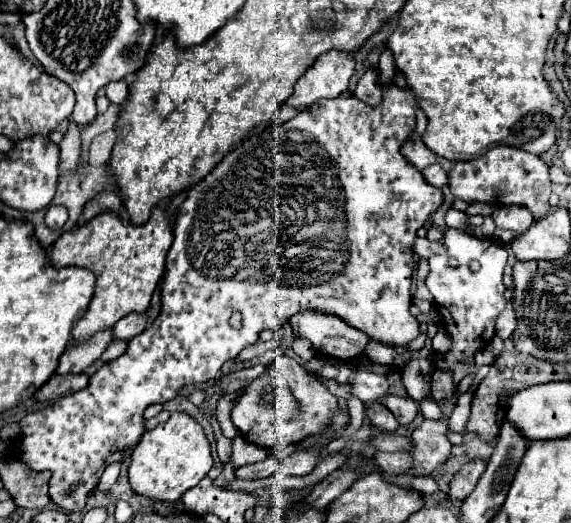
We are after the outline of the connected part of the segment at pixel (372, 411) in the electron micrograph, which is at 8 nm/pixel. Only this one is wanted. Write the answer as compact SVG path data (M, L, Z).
M379 402L367 406L367 416L369 416L371 424L373 424L379 432L383 432L383 434L395 432L395 430L399 428L399 420L397 420L383 404L379 404Z

